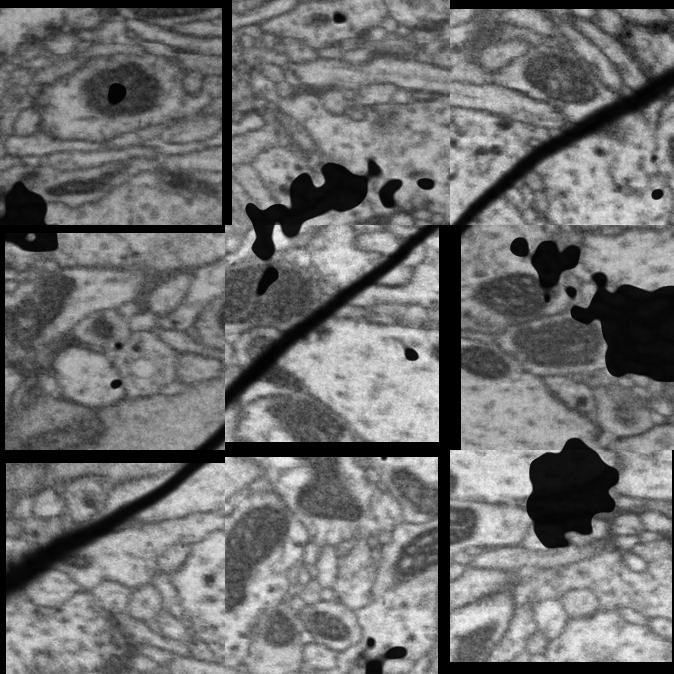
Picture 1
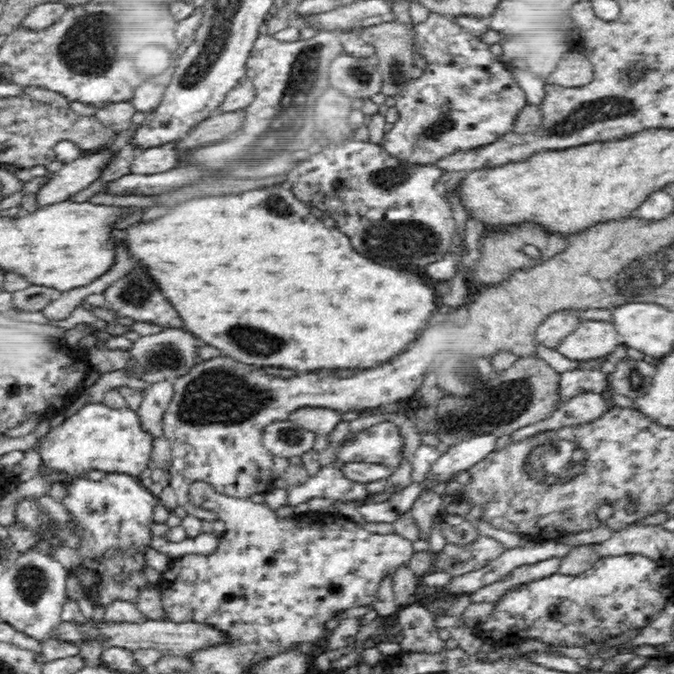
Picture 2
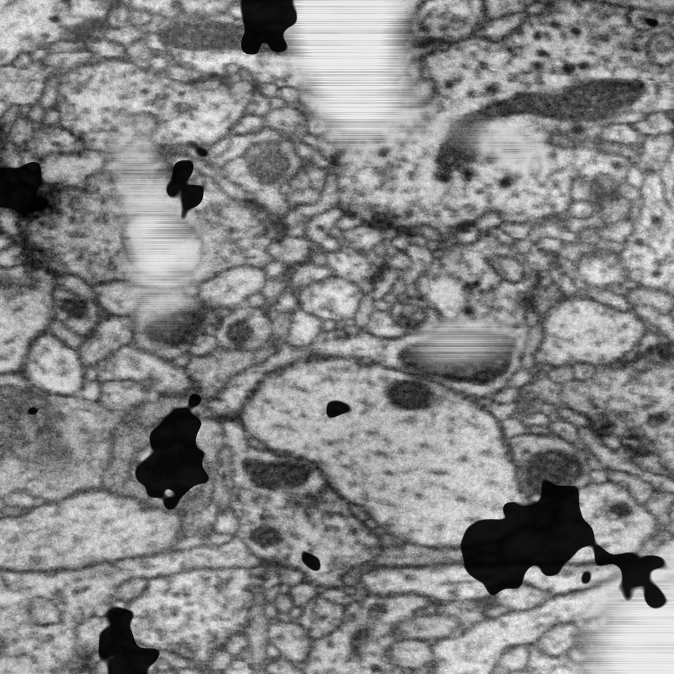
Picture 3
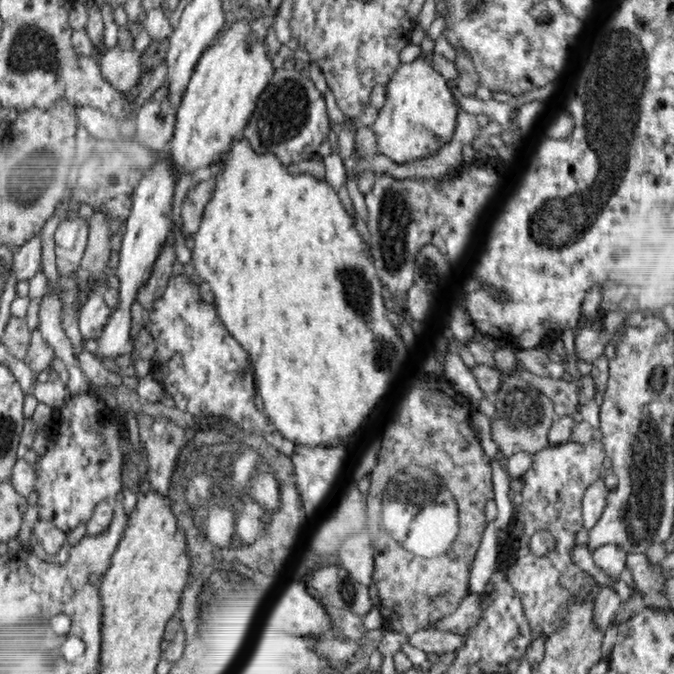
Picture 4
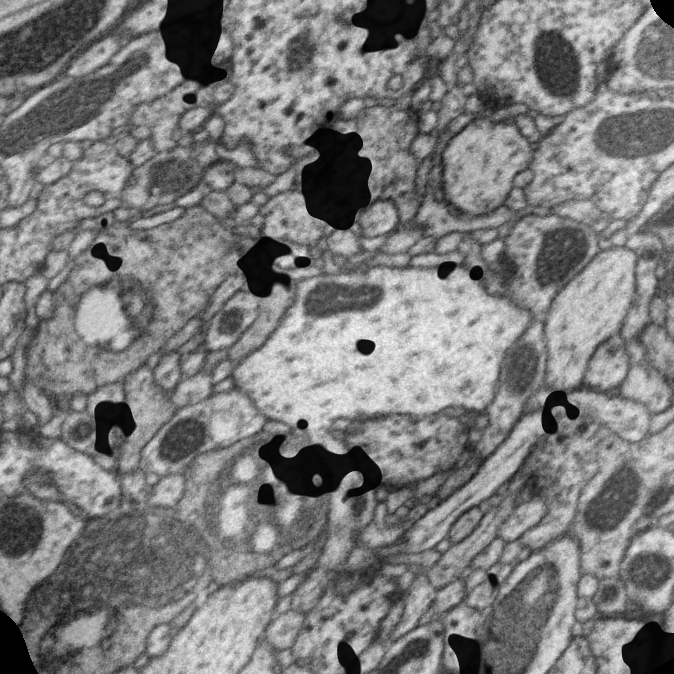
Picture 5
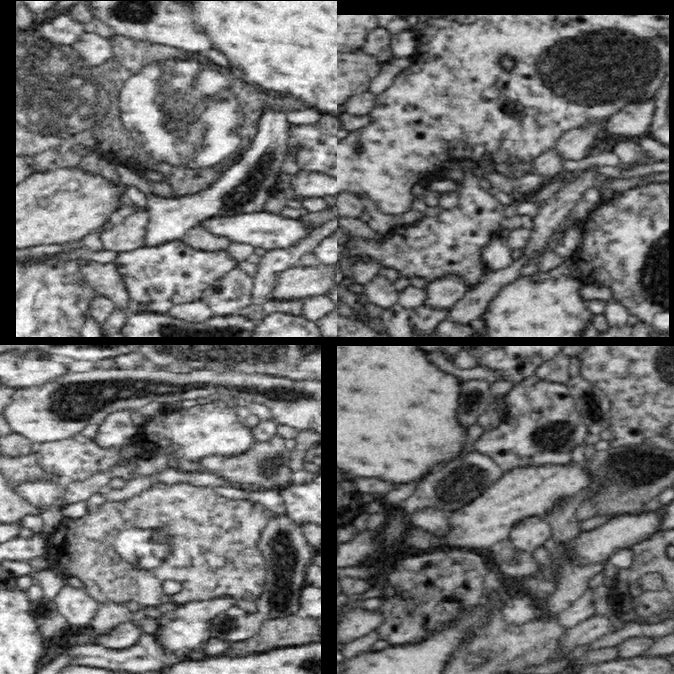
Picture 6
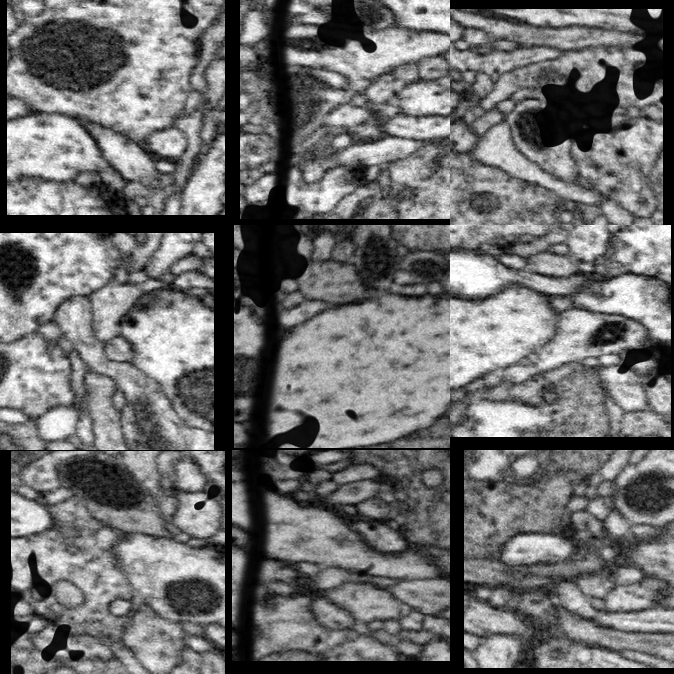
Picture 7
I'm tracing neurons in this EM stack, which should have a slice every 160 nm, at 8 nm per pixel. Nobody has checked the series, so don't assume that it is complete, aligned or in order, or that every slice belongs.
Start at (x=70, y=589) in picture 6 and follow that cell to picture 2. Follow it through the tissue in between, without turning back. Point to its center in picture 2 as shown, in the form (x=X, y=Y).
(x=579, y=408)

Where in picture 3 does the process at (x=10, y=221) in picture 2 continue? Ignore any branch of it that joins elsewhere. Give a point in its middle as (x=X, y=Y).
(x=601, y=524)

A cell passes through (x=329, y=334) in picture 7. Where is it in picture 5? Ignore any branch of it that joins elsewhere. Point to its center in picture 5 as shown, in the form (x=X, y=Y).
(x=392, y=340)

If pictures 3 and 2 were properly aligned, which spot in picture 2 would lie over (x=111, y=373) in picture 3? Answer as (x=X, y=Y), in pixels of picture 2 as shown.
(x=598, y=334)

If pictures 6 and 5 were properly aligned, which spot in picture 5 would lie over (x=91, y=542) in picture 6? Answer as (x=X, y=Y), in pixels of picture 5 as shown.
(x=67, y=338)

